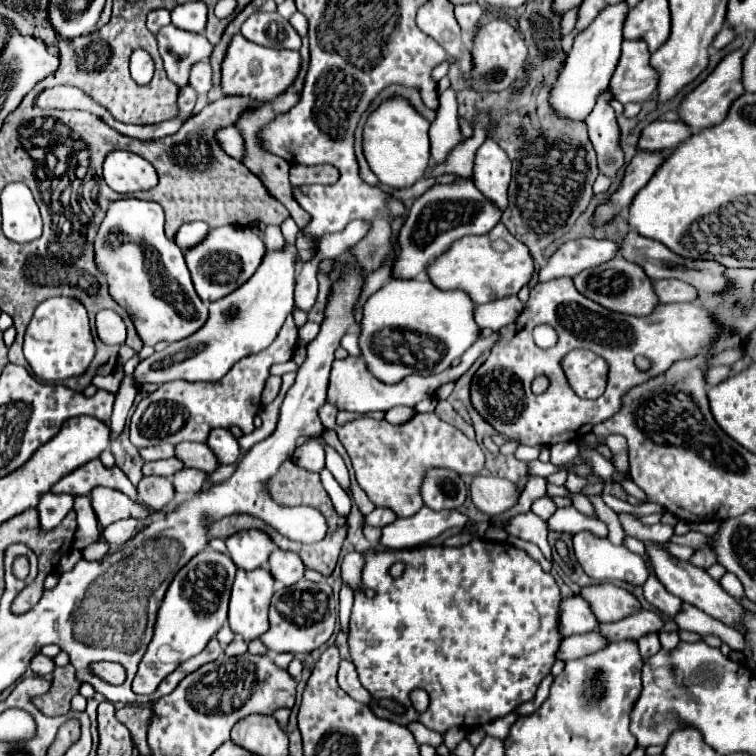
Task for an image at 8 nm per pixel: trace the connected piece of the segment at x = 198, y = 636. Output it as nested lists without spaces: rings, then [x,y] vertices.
[[[216,550],[198,552],[172,580],[164,602],[158,610],[158,620],[154,626],[154,638],[138,666],[138,674],[132,682],[136,694],[152,694],[162,678],[166,678],[178,664],[200,654],[208,640],[226,622],[228,598],[232,580],[236,574],[234,562]]]

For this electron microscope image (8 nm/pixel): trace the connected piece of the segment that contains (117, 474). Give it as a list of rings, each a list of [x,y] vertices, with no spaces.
[[[94,458],[92,462],[76,468],[74,472],[66,474],[64,478],[60,478],[50,488],[50,492],[54,492],[54,494],[62,494],[62,492],[64,494],[84,494],[86,496],[88,490],[92,490],[92,486],[108,486],[108,488],[122,490],[134,502],[138,502],[136,488],[128,480],[128,476],[118,466],[106,468],[100,458]]]

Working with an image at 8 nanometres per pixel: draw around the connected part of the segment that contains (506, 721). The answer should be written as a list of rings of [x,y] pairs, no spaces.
[[[506,714],[506,716],[500,716],[500,718],[496,718],[496,720],[488,722],[488,724],[484,724],[482,728],[484,728],[486,734],[492,734],[492,736],[498,736],[498,738],[504,740],[506,734],[508,734],[508,730],[510,730],[510,726],[514,724],[516,718],[518,718],[516,714]]]

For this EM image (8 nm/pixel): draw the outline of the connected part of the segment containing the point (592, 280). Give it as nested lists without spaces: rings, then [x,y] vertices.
[[[612,258],[610,262],[604,262],[600,266],[596,266],[594,270],[582,270],[580,274],[576,274],[572,278],[576,290],[586,296],[592,298],[596,304],[612,310],[612,312],[622,312],[622,314],[632,314],[632,316],[644,316],[650,314],[654,310],[654,306],[658,304],[658,298],[652,290],[652,280],[644,274],[644,270],[624,258]]]

